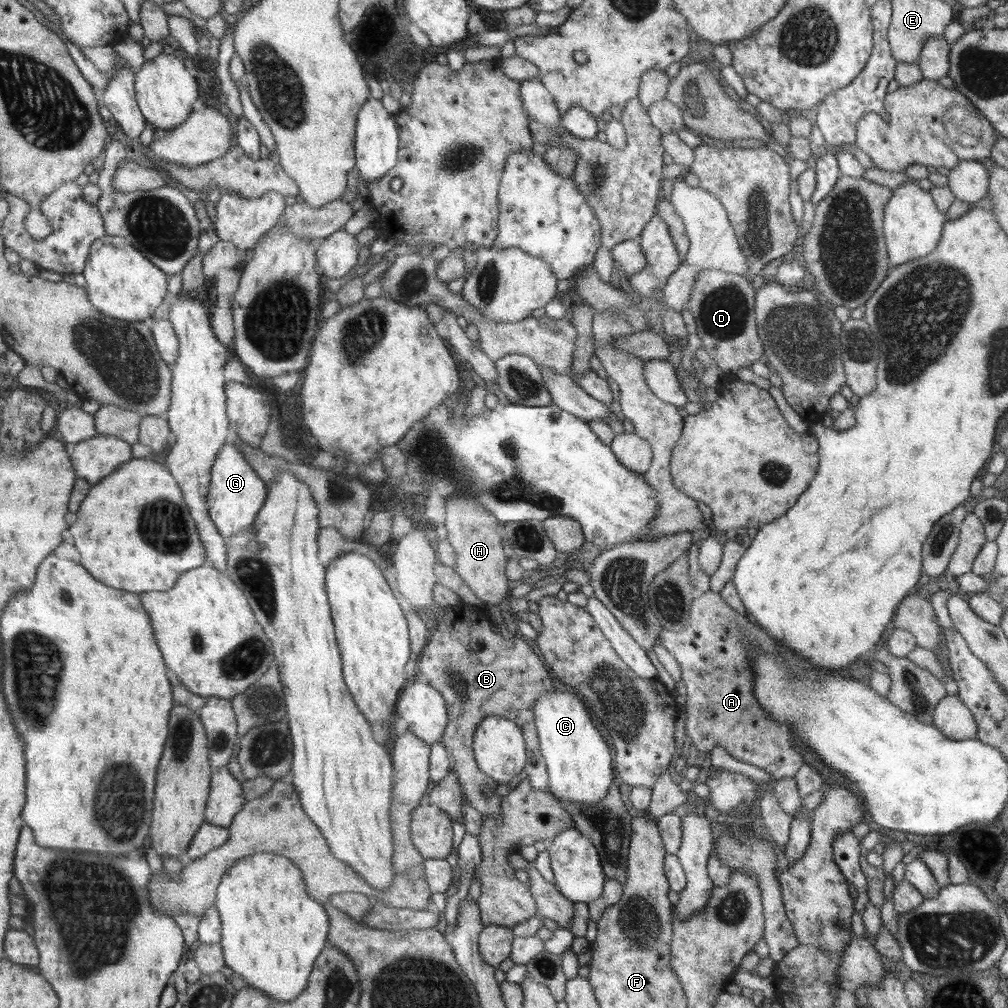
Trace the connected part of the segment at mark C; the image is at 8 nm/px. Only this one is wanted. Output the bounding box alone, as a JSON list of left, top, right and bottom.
[533,688,617,804]

